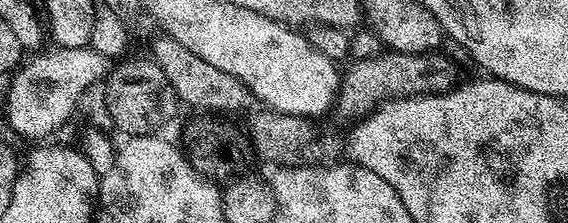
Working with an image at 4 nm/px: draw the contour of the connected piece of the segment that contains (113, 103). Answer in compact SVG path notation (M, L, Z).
M123 57L123 62L118 62L104 79L108 116L112 116L114 130L123 130L123 135L154 134L157 126L162 126L169 120L174 104L176 105L173 86L152 57L125 58Z

